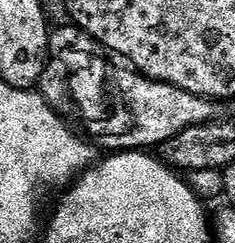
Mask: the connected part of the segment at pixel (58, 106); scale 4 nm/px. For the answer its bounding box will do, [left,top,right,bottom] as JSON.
[42,25,217,153]

